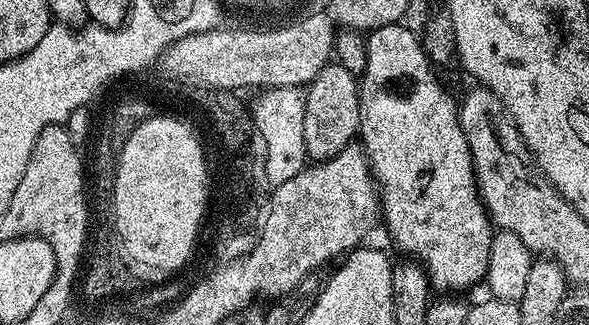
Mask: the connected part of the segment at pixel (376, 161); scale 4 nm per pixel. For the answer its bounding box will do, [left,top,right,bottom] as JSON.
[358,22,495,294]

